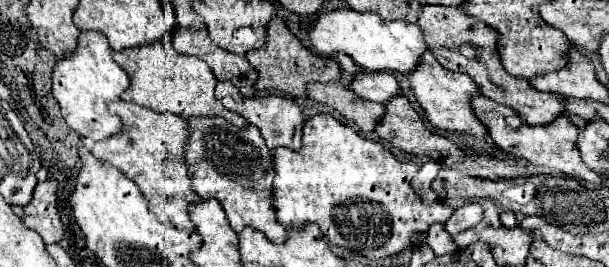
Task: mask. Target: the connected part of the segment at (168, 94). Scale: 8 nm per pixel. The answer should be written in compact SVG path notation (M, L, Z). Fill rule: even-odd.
M156 40L156 42L150 42L148 46L144 44L130 50L112 52L112 58L130 78L128 90L120 96L122 100L134 102L158 112L174 112L174 114L180 114L182 118L188 118L190 114L208 114L208 116L222 116L228 122L234 122L236 126L248 126L248 122L240 114L224 108L214 98L216 78L210 66L196 56L178 54L170 46L170 42Z

